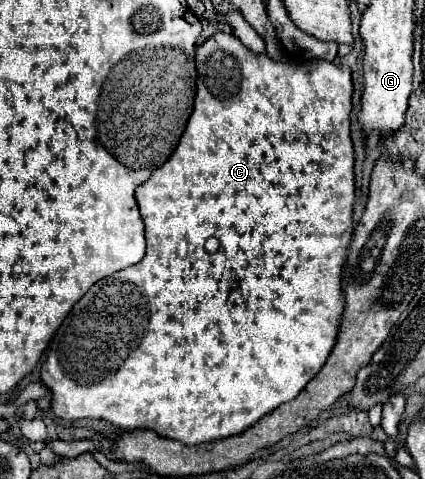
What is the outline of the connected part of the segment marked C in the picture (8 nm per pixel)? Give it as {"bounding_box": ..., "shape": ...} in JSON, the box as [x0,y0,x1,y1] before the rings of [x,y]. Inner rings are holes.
{"bounding_box":[41,32,355,444],"shape":[[[217,32],[215,36],[211,36],[205,44],[201,44],[197,48],[197,96],[195,96],[195,108],[193,114],[187,122],[185,134],[181,136],[175,152],[171,154],[171,158],[157,168],[151,178],[141,184],[135,192],[137,196],[137,204],[141,210],[141,218],[145,222],[145,238],[147,238],[147,254],[139,264],[133,264],[129,268],[123,268],[103,280],[99,280],[97,284],[93,284],[87,294],[71,308],[67,320],[63,320],[63,324],[57,330],[73,330],[73,354],[65,354],[65,350],[49,350],[47,358],[41,366],[41,380],[43,384],[51,390],[51,410],[55,412],[55,416],[63,418],[63,420],[77,420],[77,418],[99,418],[99,420],[107,420],[123,430],[139,430],[139,428],[147,428],[147,430],[155,430],[157,434],[171,438],[171,440],[179,440],[183,444],[199,444],[199,442],[209,442],[215,438],[227,438],[237,434],[239,430],[249,428],[251,424],[255,424],[261,416],[273,412],[277,406],[293,400],[299,390],[321,370],[321,366],[325,364],[335,338],[337,338],[337,330],[341,326],[341,314],[343,314],[343,286],[341,286],[341,270],[343,264],[347,260],[347,252],[349,252],[349,244],[353,238],[353,204],[355,204],[355,174],[353,174],[353,164],[355,164],[355,150],[353,150],[353,142],[351,142],[351,94],[353,94],[353,82],[351,82],[351,68],[349,66],[341,66],[341,64],[329,64],[325,60],[309,60],[303,64],[287,64],[287,62],[275,62],[271,60],[267,54],[255,54],[251,50],[247,50],[241,40],[235,34],[225,34],[225,32]],[[231,282],[237,282],[237,288],[231,288]],[[69,362],[73,362],[73,382],[69,382]]]}

